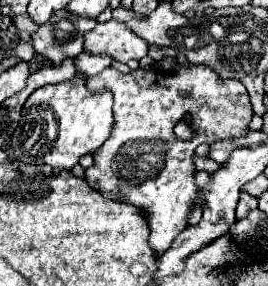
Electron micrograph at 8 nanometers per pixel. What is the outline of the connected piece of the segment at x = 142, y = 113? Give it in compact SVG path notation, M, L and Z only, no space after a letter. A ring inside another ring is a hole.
M180 66L178 72L172 76L166 76L162 72L144 72L140 68L130 74L120 74L114 68L106 68L98 76L88 80L88 88L94 92L108 88L114 94L116 128L112 136L100 146L100 150L94 152L94 164L84 172L84 180L94 190L100 190L106 200L126 202L144 212L146 218L152 220L148 222L150 228L148 244L156 252L156 256L160 256L172 246L174 238L188 226L186 216L190 212L192 200L196 198L200 202L200 198L196 196L198 186L194 184L196 170L192 164L196 146L212 144L220 138L238 138L248 132L248 122L252 118L248 92L238 80L220 80L216 72L206 70L206 66L190 66L190 68ZM186 114L190 114L190 128L194 136L190 140L174 138L174 126Z

